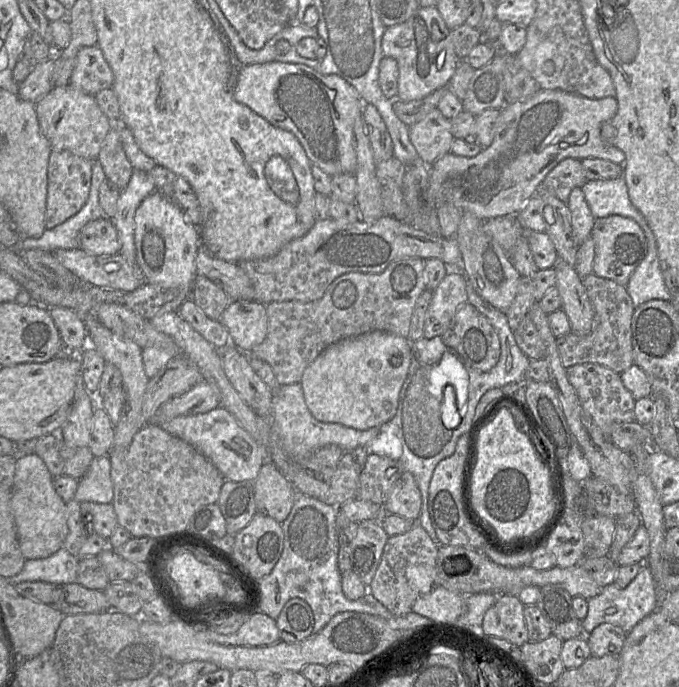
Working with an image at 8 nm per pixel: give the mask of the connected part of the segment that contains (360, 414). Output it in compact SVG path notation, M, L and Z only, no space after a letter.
M374 330L344 338L326 347L304 370L300 384L310 413L321 422L340 423L357 430L380 427L398 408L399 392L411 365L411 342L392 332Z

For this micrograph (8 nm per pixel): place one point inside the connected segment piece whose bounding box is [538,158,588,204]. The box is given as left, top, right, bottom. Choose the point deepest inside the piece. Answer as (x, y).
(568, 174)

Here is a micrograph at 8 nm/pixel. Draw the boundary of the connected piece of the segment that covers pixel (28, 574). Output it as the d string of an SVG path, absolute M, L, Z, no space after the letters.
M61 547L47 558L26 560L22 570L7 580L16 585L26 581L42 581L55 586L77 583L79 558Z

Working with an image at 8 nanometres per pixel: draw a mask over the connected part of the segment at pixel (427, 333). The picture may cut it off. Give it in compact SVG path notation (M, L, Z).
M450 269L433 291L426 312L423 337L441 336L449 327L457 308L467 302L467 278L461 269Z

